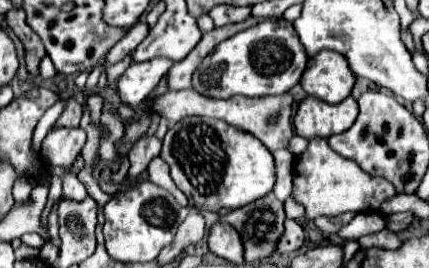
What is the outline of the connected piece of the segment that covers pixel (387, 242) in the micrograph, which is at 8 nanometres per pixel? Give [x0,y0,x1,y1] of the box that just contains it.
[359,229,401,249]

